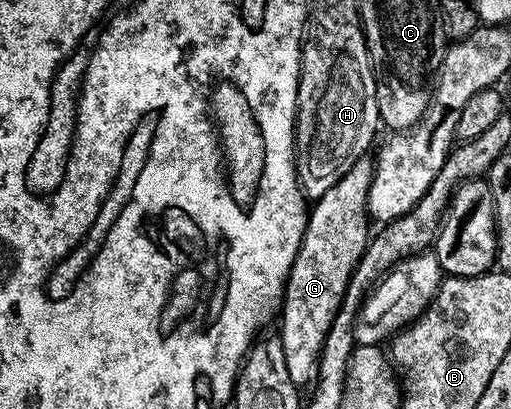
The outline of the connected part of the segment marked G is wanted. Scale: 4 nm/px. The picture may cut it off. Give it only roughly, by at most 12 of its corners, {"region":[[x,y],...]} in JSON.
{"region":[[364,157],[316,199],[280,307],[294,385],[371,237]]}

